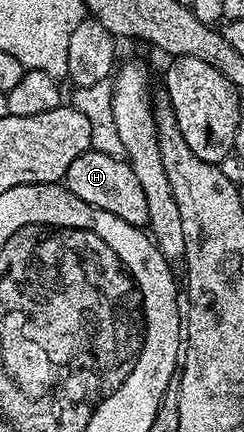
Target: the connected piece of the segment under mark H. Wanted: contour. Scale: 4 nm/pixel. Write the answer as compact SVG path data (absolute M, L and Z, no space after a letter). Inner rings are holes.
M90 150L79 154L71 166L67 166L67 174L63 181L75 198L95 206L99 210L107 210L107 214L115 214L115 218L123 218L123 222L131 222L131 226L145 228L147 218L147 197L143 194L143 186L139 186L139 178L135 178L135 170L128 159Z

